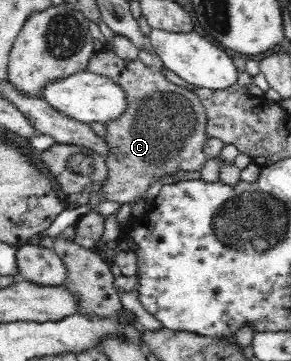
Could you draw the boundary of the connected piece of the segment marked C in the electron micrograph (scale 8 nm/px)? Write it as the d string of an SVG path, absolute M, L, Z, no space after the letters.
M101 50L89 58L87 71L97 75L109 77L117 83L127 95L127 110L111 122L105 122L105 143L109 144L109 156L106 157L108 174L107 180L97 198L104 201L117 202L119 205L133 203L139 200L149 186L158 181L160 177L175 174L175 172L201 171L207 156L204 153L204 142L207 140L206 109L200 98L185 87L167 81L161 73L163 67L156 63L151 66L144 65L139 59L123 60L113 51Z

